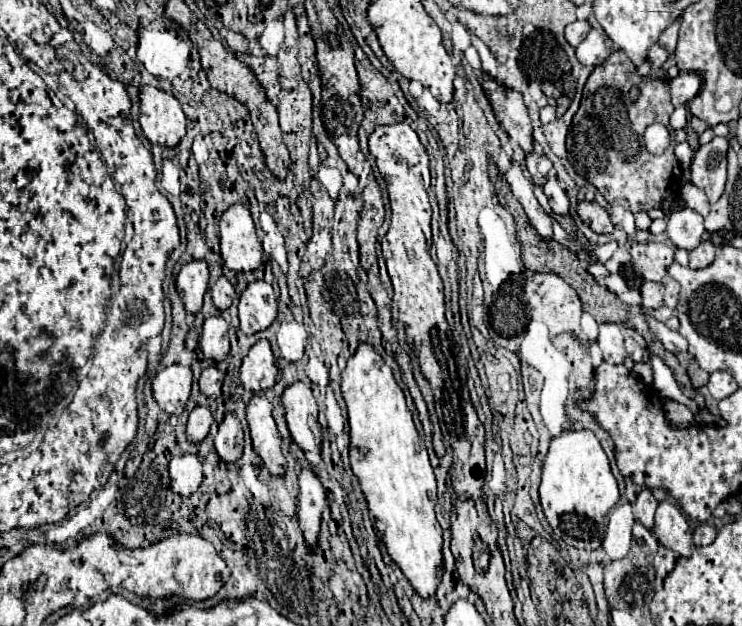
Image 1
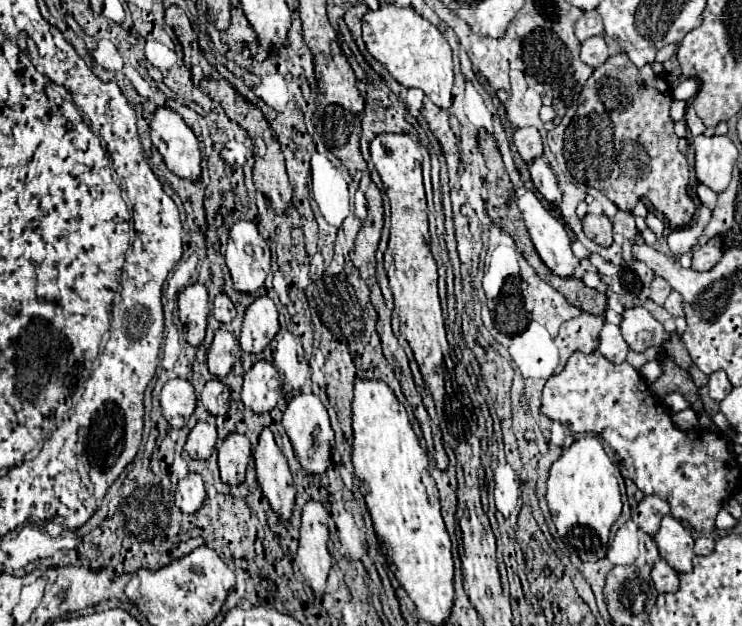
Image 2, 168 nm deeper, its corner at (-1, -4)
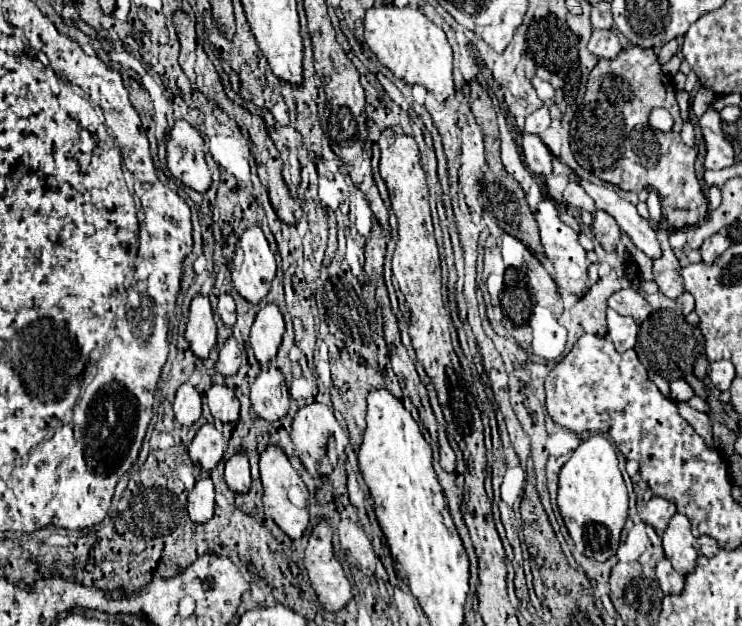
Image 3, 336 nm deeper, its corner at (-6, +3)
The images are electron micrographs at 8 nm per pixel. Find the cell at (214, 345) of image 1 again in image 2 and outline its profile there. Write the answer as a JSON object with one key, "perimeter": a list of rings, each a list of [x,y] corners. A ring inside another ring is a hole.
{"perimeter":[[[219,329],[215,333],[215,339],[209,349],[209,359],[207,359],[209,373],[219,379],[225,377],[231,371],[231,367],[237,359],[237,353],[239,353],[239,343],[237,343],[235,335],[231,335],[225,329]]]}

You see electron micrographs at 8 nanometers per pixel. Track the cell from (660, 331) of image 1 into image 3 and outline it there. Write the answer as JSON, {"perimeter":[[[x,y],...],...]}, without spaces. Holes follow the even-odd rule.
{"perimeter":[[[624,288],[608,298],[608,306],[622,316],[632,316],[636,324],[642,324],[652,314],[652,306],[632,288]]]}

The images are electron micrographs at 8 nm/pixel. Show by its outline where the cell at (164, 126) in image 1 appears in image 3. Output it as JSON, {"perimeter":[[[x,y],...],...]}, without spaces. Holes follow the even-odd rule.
{"perimeter":[[[176,120],[166,142],[168,168],[174,178],[196,192],[206,192],[212,178],[204,160],[204,140],[192,124]]]}

